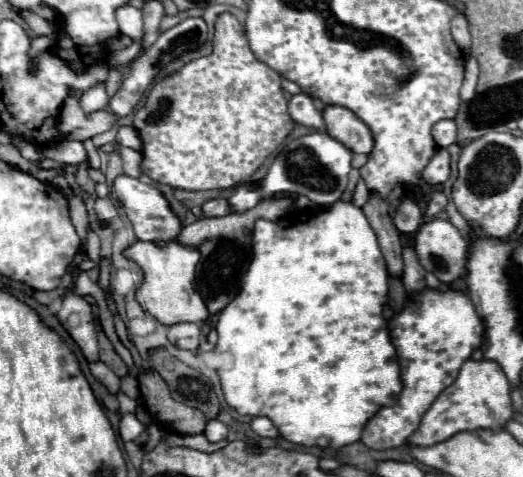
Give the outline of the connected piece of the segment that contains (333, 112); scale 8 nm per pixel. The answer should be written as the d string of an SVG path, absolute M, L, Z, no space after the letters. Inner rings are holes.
M326 106L322 116L326 122L326 132L330 132L332 138L340 140L352 152L372 152L372 132L352 110L342 106Z

